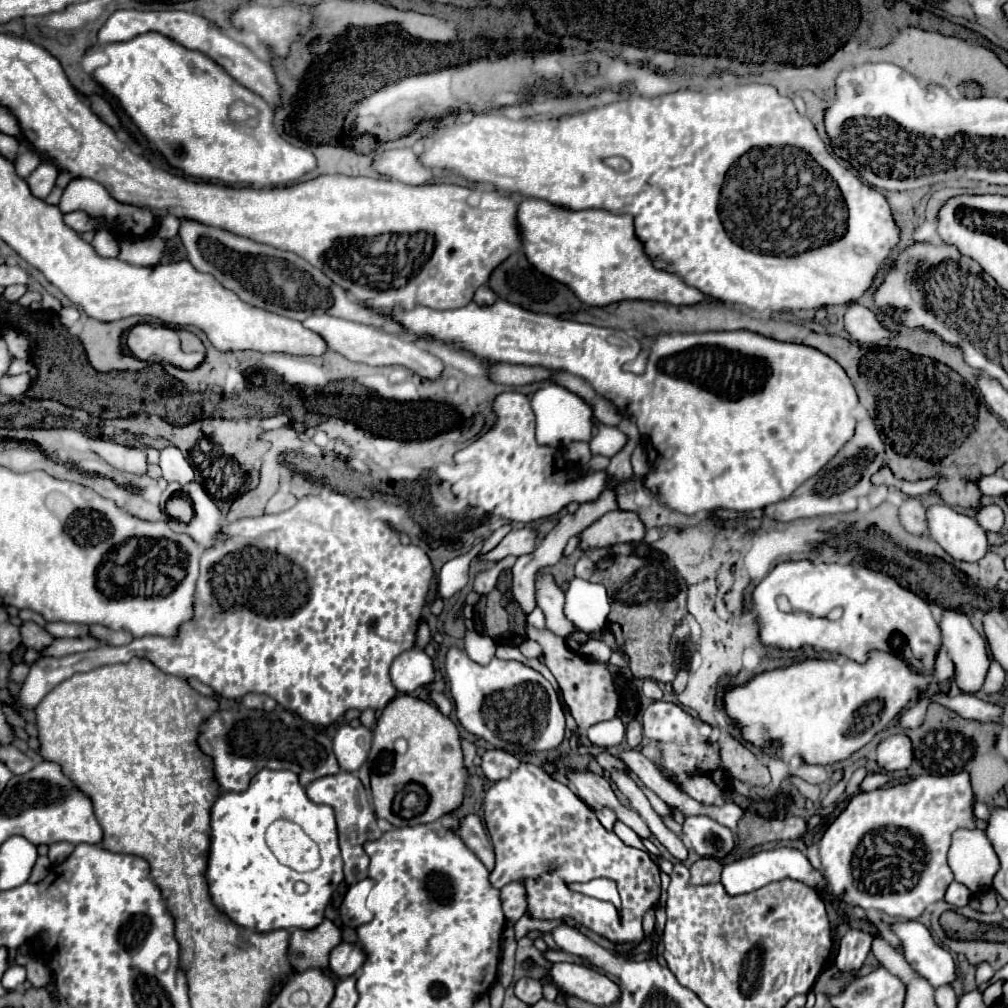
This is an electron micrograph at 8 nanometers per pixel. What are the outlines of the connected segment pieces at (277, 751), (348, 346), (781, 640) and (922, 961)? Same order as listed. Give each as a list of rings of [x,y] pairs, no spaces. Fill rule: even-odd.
[[[247,708],[217,710],[199,726],[199,748],[213,760],[213,778],[221,792],[245,790],[249,780],[263,768],[291,770],[299,776],[303,786],[321,776],[339,772],[331,740],[299,716],[281,708],[275,712]]]
[[[329,314],[323,316],[311,316],[303,320],[303,326],[307,326],[311,332],[319,334],[327,348],[349,358],[351,362],[363,362],[369,366],[405,366],[409,370],[413,370],[415,374],[419,374],[421,378],[437,378],[443,372],[443,362],[433,356],[429,350],[423,350],[419,344],[409,342],[397,334],[387,334],[387,332],[379,332],[373,326],[367,324],[359,324],[359,322],[351,322],[345,318],[335,318]]]
[[[811,560],[781,562],[755,586],[751,602],[759,624],[759,640],[779,650],[815,646],[855,662],[865,662],[869,650],[875,648],[901,656],[917,672],[921,672],[921,668],[923,672],[933,672],[935,654],[941,646],[939,624],[929,604],[911,590],[899,586],[893,576],[863,564],[813,564]],[[779,594],[787,596],[791,612],[781,612],[777,608],[775,598]],[[835,606],[843,608],[843,616],[839,620],[827,620],[827,614]]]
[[[895,922],[889,928],[897,934],[903,956],[915,972],[919,972],[933,988],[951,984],[957,976],[953,956],[935,944],[929,930],[921,922]]]

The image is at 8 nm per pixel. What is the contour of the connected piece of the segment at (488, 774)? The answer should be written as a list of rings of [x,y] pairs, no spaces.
[[[487,750],[481,756],[481,770],[487,780],[497,782],[501,778],[507,778],[511,770],[519,766],[519,758],[505,752],[505,750]]]

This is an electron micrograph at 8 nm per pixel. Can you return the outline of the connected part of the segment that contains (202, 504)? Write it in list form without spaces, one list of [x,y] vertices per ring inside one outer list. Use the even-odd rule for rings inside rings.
[[[189,482],[189,484],[183,484],[179,490],[191,498],[195,516],[187,524],[179,520],[169,520],[171,528],[175,532],[189,534],[201,546],[213,546],[215,542],[221,542],[223,534],[219,532],[219,520],[223,518],[223,514],[213,504],[213,500],[205,494],[203,486],[199,482]]]

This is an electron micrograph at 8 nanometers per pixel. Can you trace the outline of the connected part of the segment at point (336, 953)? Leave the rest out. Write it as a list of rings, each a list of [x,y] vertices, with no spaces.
[[[347,942],[335,946],[329,956],[329,968],[337,978],[347,978],[355,974],[363,966],[363,962],[365,954],[361,952],[361,948],[357,944],[347,944]]]

